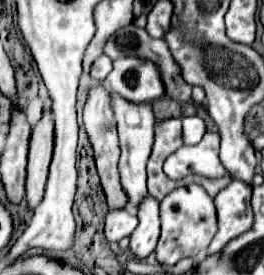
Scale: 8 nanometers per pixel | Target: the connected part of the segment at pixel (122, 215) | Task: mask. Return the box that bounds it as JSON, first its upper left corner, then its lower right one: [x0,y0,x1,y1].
[104,209,138,243]

